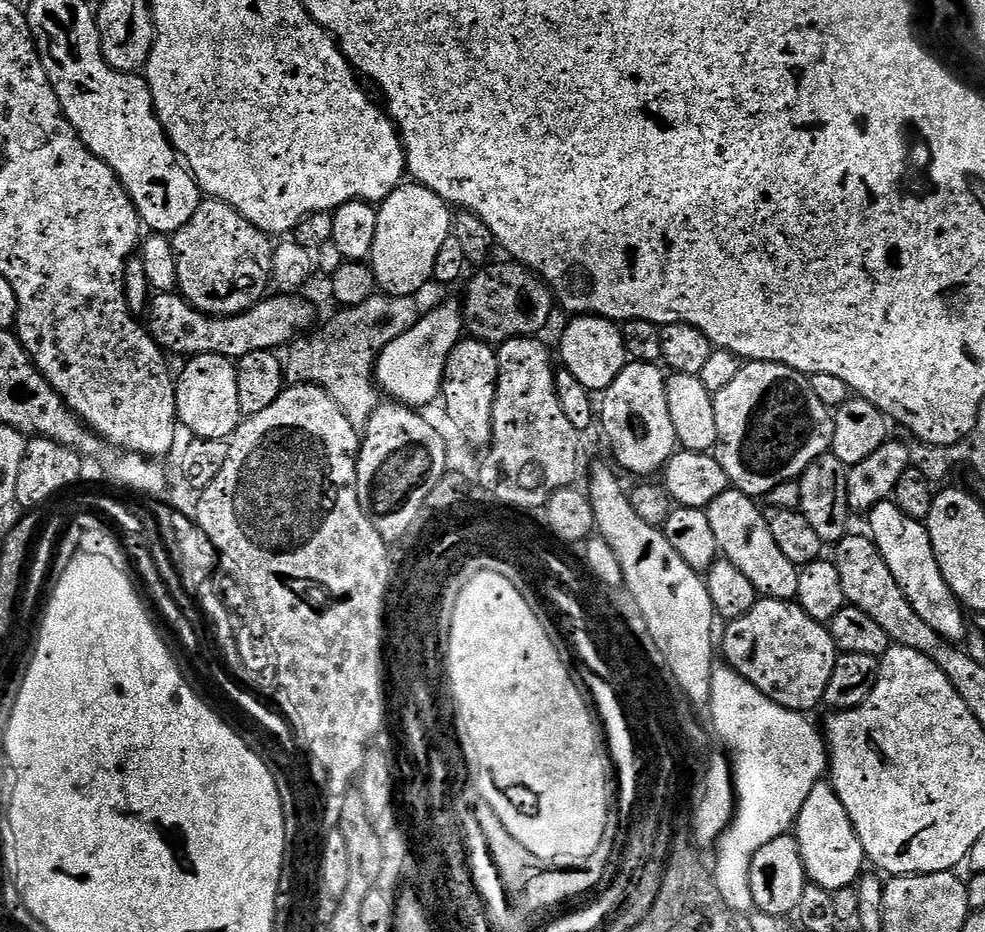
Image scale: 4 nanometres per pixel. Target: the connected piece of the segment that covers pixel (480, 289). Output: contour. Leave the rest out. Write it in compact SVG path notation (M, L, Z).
M507 262L508 264L492 264L484 268L468 284L468 293L464 296L464 316L462 312L462 324L469 337L481 342L487 342L492 346L499 346L505 340L513 340L516 336L531 337L540 328L539 300L546 296L545 287L533 273L529 272L522 264Z

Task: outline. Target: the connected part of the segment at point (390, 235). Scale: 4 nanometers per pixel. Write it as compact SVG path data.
M404 182L395 188L389 196L385 196L383 200L379 201L378 207L375 209L376 213L376 229L372 231L372 249L368 251L367 263L370 265L370 271L375 287L381 293L387 294L391 297L394 296L412 296L416 294L420 287L424 284L424 279L429 278L430 269L433 267L434 261L437 259L438 253L436 251L440 248L440 223L447 221L450 216L449 205L445 204L440 196L435 196L429 188L423 188L420 184L415 182Z

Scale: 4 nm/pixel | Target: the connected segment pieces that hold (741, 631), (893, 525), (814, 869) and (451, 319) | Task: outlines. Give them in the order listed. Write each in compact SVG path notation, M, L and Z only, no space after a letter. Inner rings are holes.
M760 598L751 608L744 611L741 616L729 619L727 621L728 629L724 632L724 660L723 663L731 668L733 672L738 673L747 684L752 684L758 689L766 698L772 700L773 704L780 704L783 708L789 710L799 709L800 703L807 698L812 692L812 687L821 683L822 677L826 672L826 663L824 664L824 640L826 644L826 632L817 621L811 620L809 616L805 615L798 606L793 606L788 600L777 600L775 598Z
M888 498L867 510L866 517L867 535L914 614L922 618L945 641L960 642L964 636L965 613L949 590L948 583L940 577L940 569L932 558L932 546L928 543L925 525L917 517L905 514Z
M826 782L815 784L806 794L801 810L796 815L794 839L796 849L800 853L800 861L804 865L804 874L812 880L817 889L824 892L847 889L851 880L860 872L862 853L856 836L852 833L848 815L838 802L836 793Z
M440 308L429 316L421 315L412 328L379 350L374 360L375 381L390 395L387 397L405 406L430 403L441 395L444 361L461 336L457 313L455 316L450 309Z

